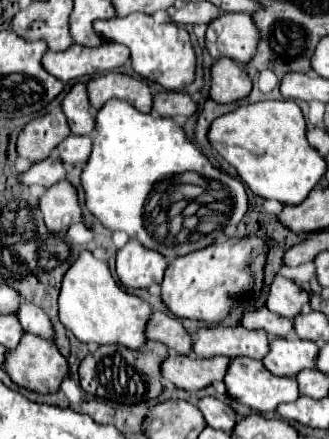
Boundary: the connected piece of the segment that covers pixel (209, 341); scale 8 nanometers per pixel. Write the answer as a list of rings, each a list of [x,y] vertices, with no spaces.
[[[203,326],[197,330],[197,340],[193,342],[193,354],[199,358],[209,358],[223,354],[227,358],[251,356],[261,360],[269,350],[269,336],[263,330],[247,330],[237,326]]]

